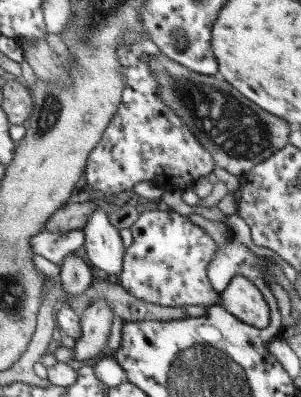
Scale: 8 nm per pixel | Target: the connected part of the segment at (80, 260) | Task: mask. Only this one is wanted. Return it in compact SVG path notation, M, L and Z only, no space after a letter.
M84 249L71 251L62 263L60 272L63 290L70 294L85 293L93 282L92 264L85 257Z

